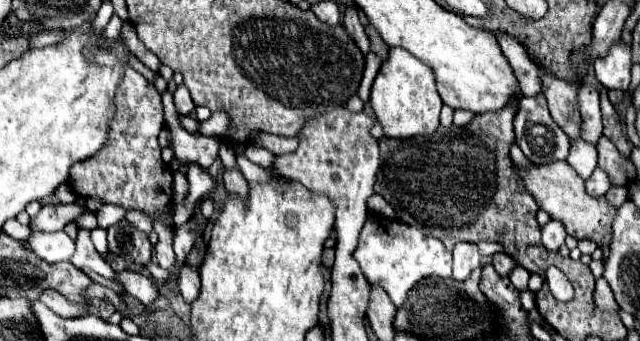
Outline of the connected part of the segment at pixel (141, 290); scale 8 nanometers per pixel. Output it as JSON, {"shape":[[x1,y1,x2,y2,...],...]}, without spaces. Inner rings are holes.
{"shape":[[129,270,117,272,115,282,121,284,129,296,137,298,143,304,151,304,159,296,159,286,155,286,149,278,145,278,143,274,137,274,137,272,129,272]]}

